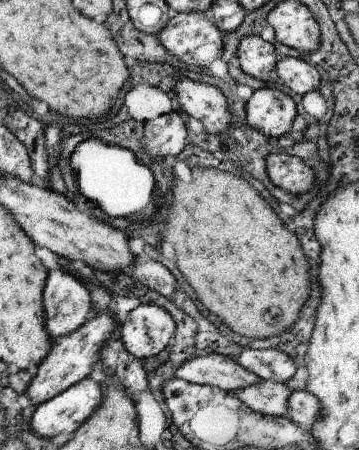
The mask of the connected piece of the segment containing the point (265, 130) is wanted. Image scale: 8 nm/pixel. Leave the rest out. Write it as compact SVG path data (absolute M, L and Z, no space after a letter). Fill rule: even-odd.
M272 85L252 91L244 109L246 123L270 139L280 139L288 133L296 115L294 101Z

